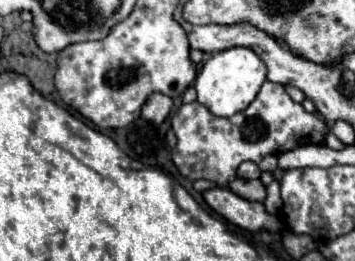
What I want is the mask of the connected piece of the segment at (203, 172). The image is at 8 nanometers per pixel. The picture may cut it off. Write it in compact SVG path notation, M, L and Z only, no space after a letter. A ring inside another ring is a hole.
M264 82L254 102L230 118L216 118L200 102L182 104L172 116L172 126L178 138L172 150L178 172L194 180L206 178L220 188L226 188L236 178L236 170L242 162L252 160L258 164L268 154L278 156L302 144L322 144L328 132L318 114L308 114L302 104L292 102L282 84L274 82Z

